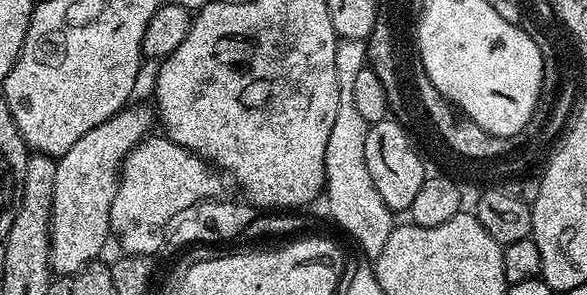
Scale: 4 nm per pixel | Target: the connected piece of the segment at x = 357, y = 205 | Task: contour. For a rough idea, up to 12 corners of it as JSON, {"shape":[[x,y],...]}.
{"shape":[[338,117],[326,141],[323,194],[332,219],[382,253],[394,213],[366,169],[370,126]]}

